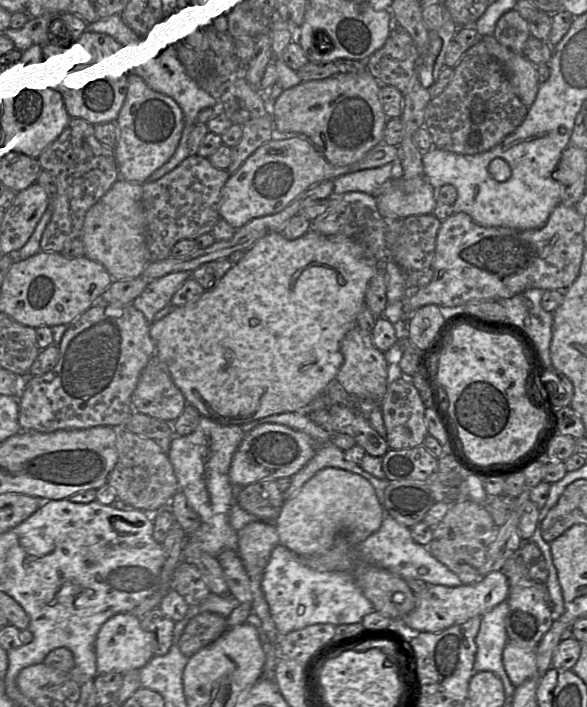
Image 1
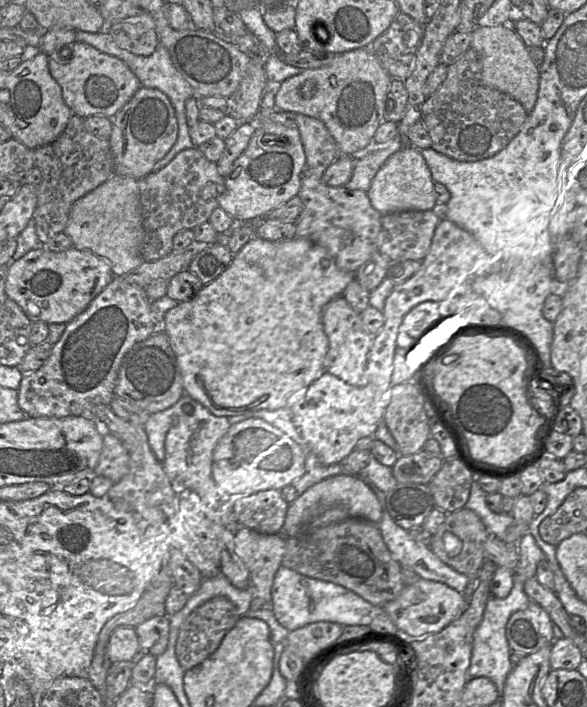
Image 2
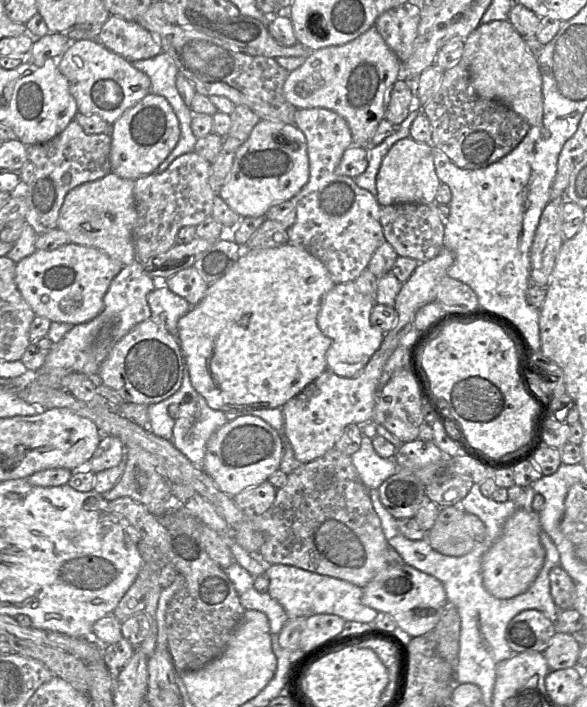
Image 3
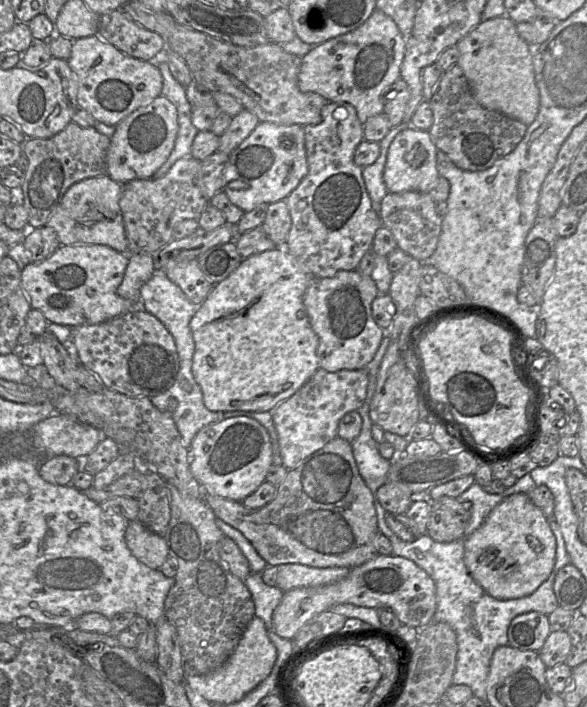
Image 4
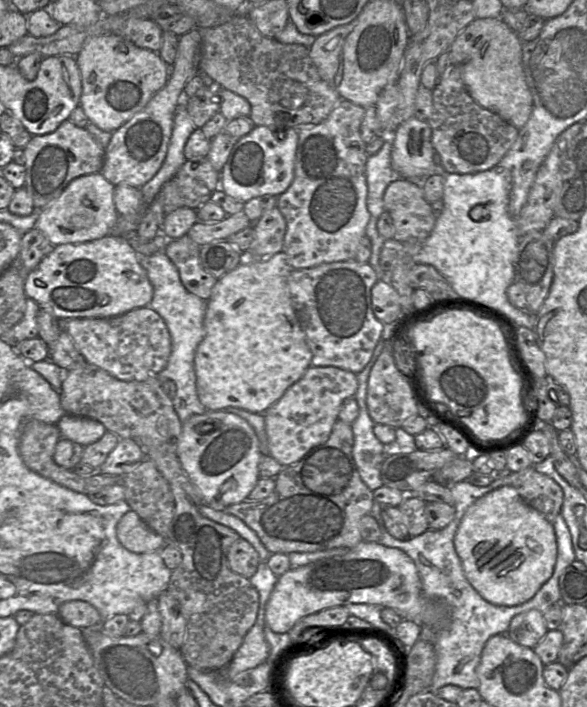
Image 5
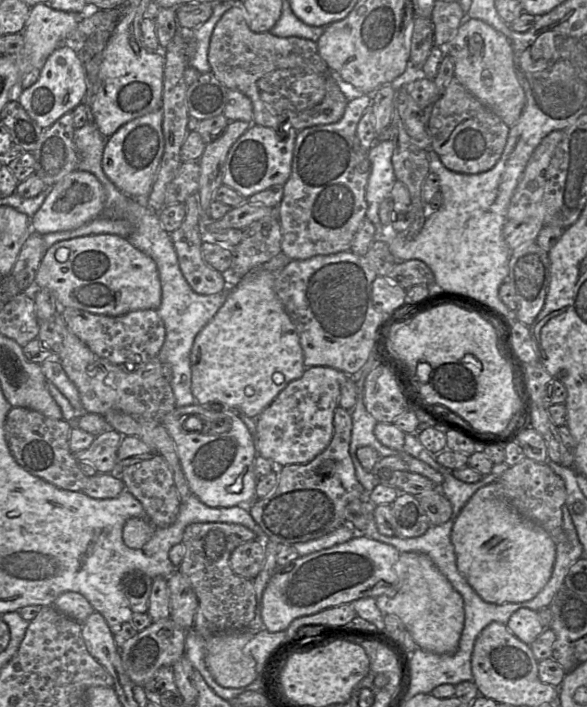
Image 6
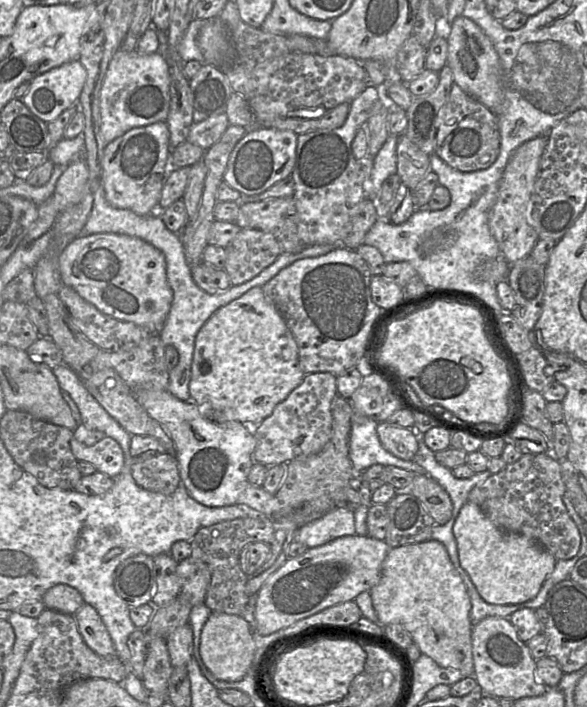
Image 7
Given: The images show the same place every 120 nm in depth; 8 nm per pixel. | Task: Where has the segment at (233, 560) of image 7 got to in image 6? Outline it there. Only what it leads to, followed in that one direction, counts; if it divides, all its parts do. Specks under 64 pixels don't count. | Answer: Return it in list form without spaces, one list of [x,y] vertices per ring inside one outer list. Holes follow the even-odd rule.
[[[193,523],[186,527],[182,539],[185,554],[177,570],[187,578],[197,596],[198,608],[192,629],[204,639],[249,629],[256,609],[254,587],[252,580],[233,572],[229,559],[236,547],[255,539],[256,534],[241,524]]]

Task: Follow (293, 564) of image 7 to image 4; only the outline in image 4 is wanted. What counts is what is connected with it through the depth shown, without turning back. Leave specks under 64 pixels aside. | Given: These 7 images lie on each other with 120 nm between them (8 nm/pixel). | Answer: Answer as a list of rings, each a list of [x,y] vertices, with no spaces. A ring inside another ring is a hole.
[[[377,555],[351,568],[346,577],[335,583],[285,592],[273,612],[273,630],[278,636],[292,640],[308,620],[337,604],[389,609],[403,625],[422,629],[433,621],[436,612],[436,586],[432,578],[413,561],[400,556]]]

